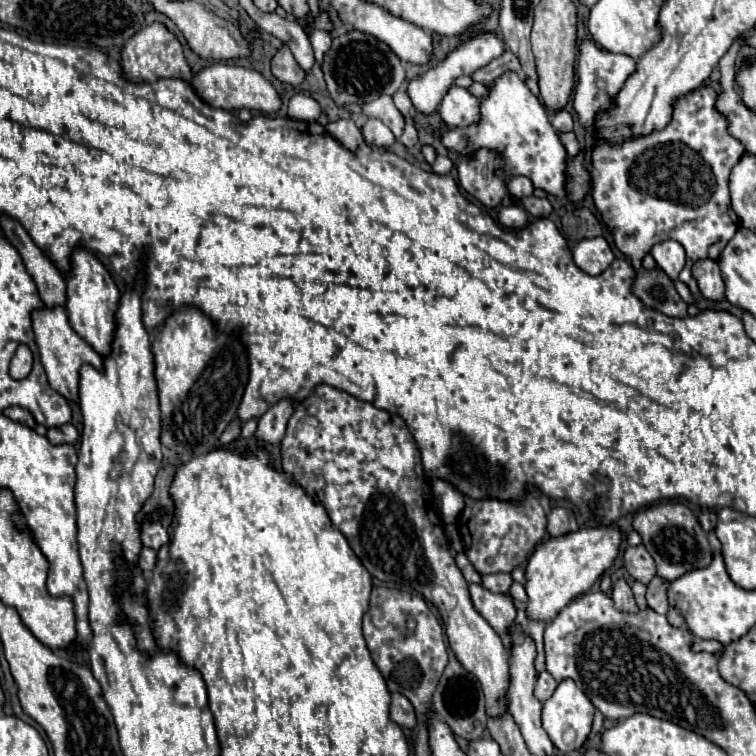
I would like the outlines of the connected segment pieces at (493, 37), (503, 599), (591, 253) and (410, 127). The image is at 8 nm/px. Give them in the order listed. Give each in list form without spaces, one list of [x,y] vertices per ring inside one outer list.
[[[480,32],[480,34],[474,34],[472,38],[468,38],[466,42],[462,42],[456,50],[452,50],[442,62],[438,62],[436,66],[432,66],[424,76],[418,76],[414,78],[410,84],[408,84],[408,96],[412,98],[414,106],[418,112],[424,112],[424,114],[430,114],[434,110],[438,110],[438,104],[440,104],[440,96],[444,96],[444,92],[448,92],[450,84],[454,82],[454,78],[466,74],[470,76],[474,70],[490,64],[494,58],[502,56],[506,50],[506,44],[502,40],[500,34],[496,32]]]
[[[470,584],[470,598],[472,598],[472,604],[474,604],[474,608],[488,620],[488,624],[502,636],[502,642],[506,644],[506,648],[508,648],[508,644],[510,644],[510,636],[506,634],[506,628],[514,622],[514,618],[516,618],[516,606],[514,606],[514,602],[512,602],[512,598],[510,596],[506,596],[506,594],[494,594],[494,592],[488,592],[484,586],[480,586],[480,584]]]
[[[598,236],[598,238],[590,238],[590,240],[580,240],[572,248],[572,258],[574,258],[576,266],[580,270],[584,270],[586,274],[600,276],[614,260],[614,254],[612,254],[608,242],[602,236]]]
[[[406,124],[406,130],[404,130],[400,142],[402,142],[406,148],[412,148],[412,146],[418,144],[418,130],[416,130],[414,124]]]

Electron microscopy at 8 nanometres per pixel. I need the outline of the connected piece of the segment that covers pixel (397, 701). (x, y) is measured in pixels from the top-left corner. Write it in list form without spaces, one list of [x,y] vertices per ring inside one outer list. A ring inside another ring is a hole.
[[[392,694],[392,704],[390,704],[390,718],[402,726],[402,728],[414,728],[416,726],[416,716],[410,700],[402,694]]]

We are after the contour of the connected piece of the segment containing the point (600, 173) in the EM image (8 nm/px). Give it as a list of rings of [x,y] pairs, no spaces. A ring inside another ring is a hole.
[[[702,86],[686,96],[682,96],[674,108],[672,122],[660,130],[652,132],[650,136],[642,136],[636,140],[628,140],[618,146],[610,146],[604,142],[594,142],[592,152],[592,198],[594,204],[602,216],[602,222],[610,230],[616,248],[630,260],[634,268],[634,284],[632,292],[644,302],[644,306],[662,312],[672,318],[686,318],[688,316],[688,304],[678,296],[674,284],[666,284],[666,300],[658,302],[650,296],[650,288],[656,282],[672,282],[666,272],[654,268],[646,270],[642,266],[644,256],[652,250],[656,242],[662,240],[678,240],[686,248],[686,266],[682,270],[692,270],[692,264],[698,260],[718,260],[726,244],[732,240],[736,230],[740,228],[738,216],[732,210],[730,204],[730,192],[728,192],[728,176],[732,168],[738,164],[738,160],[744,154],[744,146],[738,138],[734,138],[728,130],[728,118],[718,112],[716,108],[718,92],[712,86]]]

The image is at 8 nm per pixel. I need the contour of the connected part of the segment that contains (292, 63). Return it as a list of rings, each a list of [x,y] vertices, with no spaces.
[[[282,46],[274,58],[272,58],[272,74],[280,80],[292,85],[293,87],[298,87],[303,80],[306,78],[306,72],[298,66],[296,58],[292,56],[290,48],[288,46]]]

